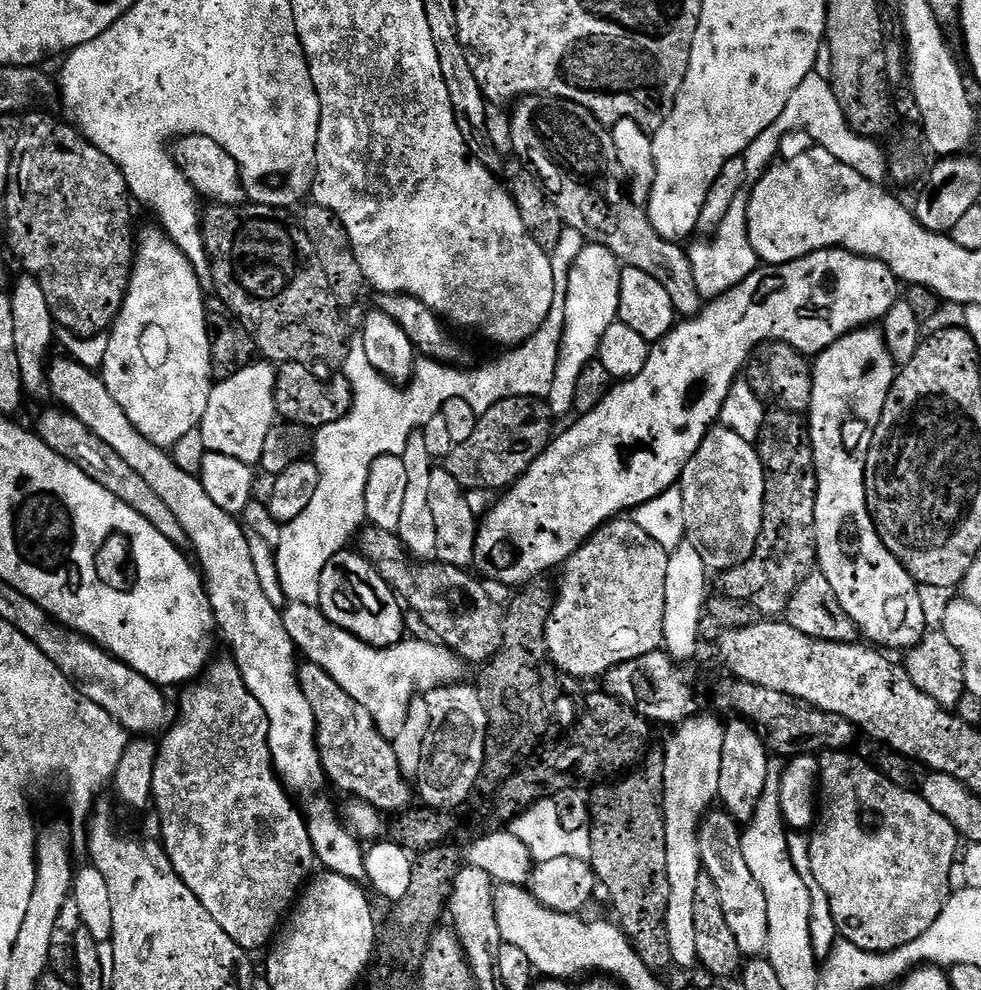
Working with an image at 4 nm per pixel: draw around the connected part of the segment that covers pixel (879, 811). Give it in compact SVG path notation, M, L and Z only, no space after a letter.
M828 754L823 757L820 766L819 787L822 789L822 820L824 816L824 828L817 827L811 833L812 845L808 848L808 864L812 867L811 879L816 879L815 887L821 888L823 899L828 901L832 917L836 920L839 935L848 940L854 946L858 946L863 952L893 952L926 934L934 922L938 922L938 914L946 906L949 896L954 891L952 885L952 867L957 867L958 853L962 848L962 837L957 832L951 822L942 814L938 814L933 808L924 801L923 795L919 791L909 790L907 787L895 784L884 775L879 767L867 764L864 760L859 760L856 756L844 756L848 754Z

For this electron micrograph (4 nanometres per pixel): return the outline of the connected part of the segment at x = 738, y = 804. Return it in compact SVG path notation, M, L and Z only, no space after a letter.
M743 718L727 721L722 746L722 774L720 775L719 803L736 817L737 821L751 821L760 805L768 784L769 749L763 735Z

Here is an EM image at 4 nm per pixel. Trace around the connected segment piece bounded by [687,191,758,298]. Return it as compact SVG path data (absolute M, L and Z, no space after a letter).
M747 191L740 192L738 198L734 198L730 210L726 210L726 218L722 218L714 235L704 240L698 241L693 248L687 249L690 266L694 266L694 282L698 282L701 297L718 297L723 292L739 286L750 273L756 271L758 257L754 246L750 246L750 234L748 233Z

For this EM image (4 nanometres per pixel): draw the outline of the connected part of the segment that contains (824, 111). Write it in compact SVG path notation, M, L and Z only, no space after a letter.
M819 74L808 76L806 82L802 82L802 86L794 90L794 94L790 94L786 110L782 110L780 117L770 126L766 126L766 130L762 130L762 134L758 134L758 138L754 138L754 142L750 142L750 146L743 152L749 181L755 182L762 178L766 169L781 155L780 143L787 138L788 132L794 131L795 128L805 128L816 139L813 141L819 147L830 150L830 154L834 154L838 162L850 166L850 170L862 174L862 178L878 185L885 183L884 179L888 176L888 160L884 157L883 150L876 145L879 143L861 135L848 125L848 117L832 92L831 83L825 77L823 80Z

